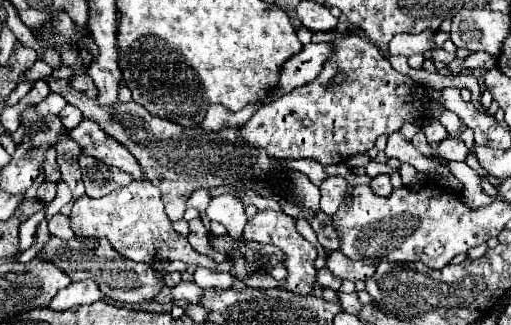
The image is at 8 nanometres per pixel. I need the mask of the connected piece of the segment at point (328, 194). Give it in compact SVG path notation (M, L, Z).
M327 177L319 185L319 191L321 191L321 211L325 215L333 215L339 209L341 201L345 199L347 181L343 177Z

